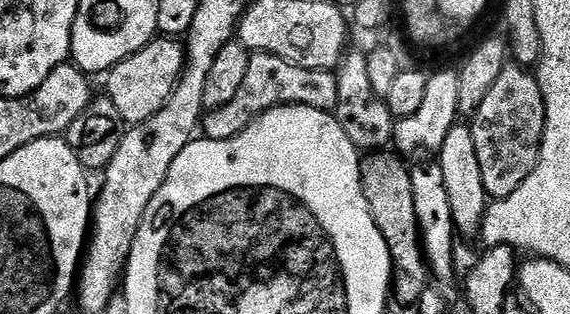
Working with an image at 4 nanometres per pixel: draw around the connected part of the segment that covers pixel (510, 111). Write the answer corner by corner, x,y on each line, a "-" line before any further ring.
506,63
503,74
495,81
495,86
483,98
483,106
471,117
471,127
475,138
475,155
479,158
479,170
483,174
485,195
496,202
507,198
507,194
515,194
523,182
527,182
527,174
535,170
541,157
541,139
545,133
545,99
536,75
520,64

